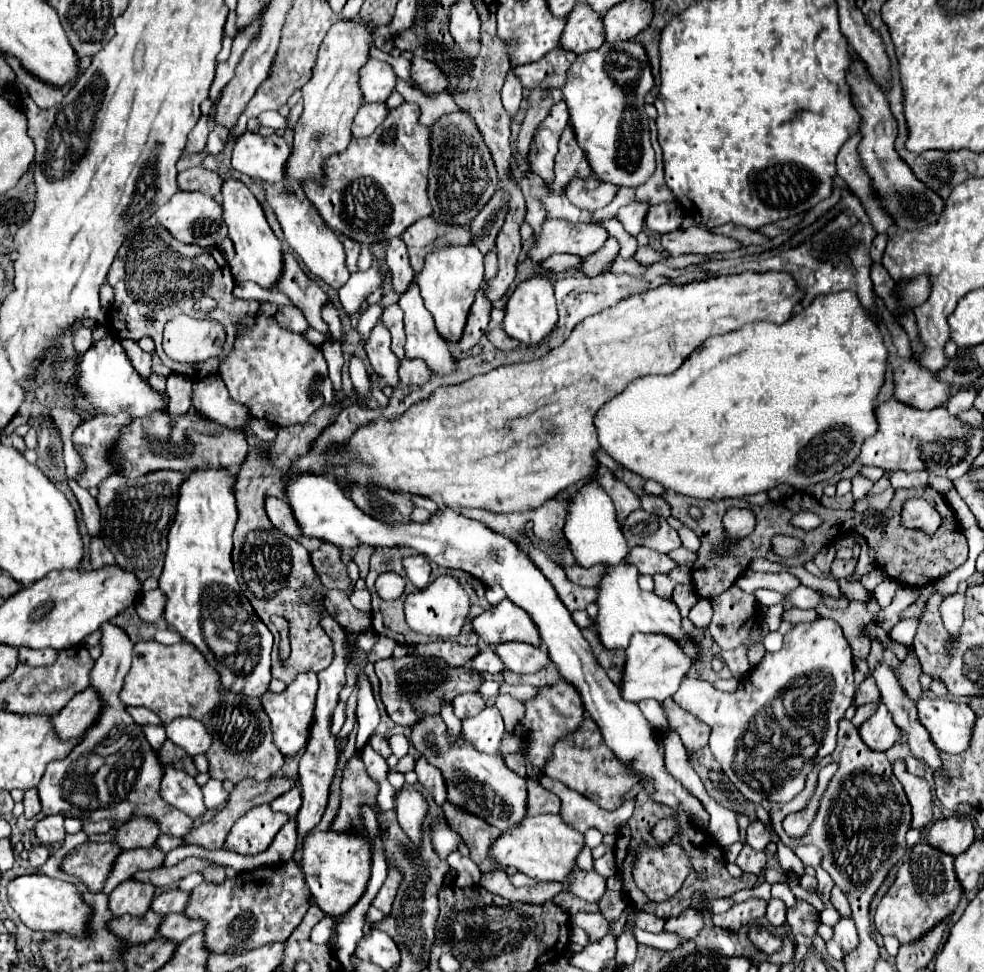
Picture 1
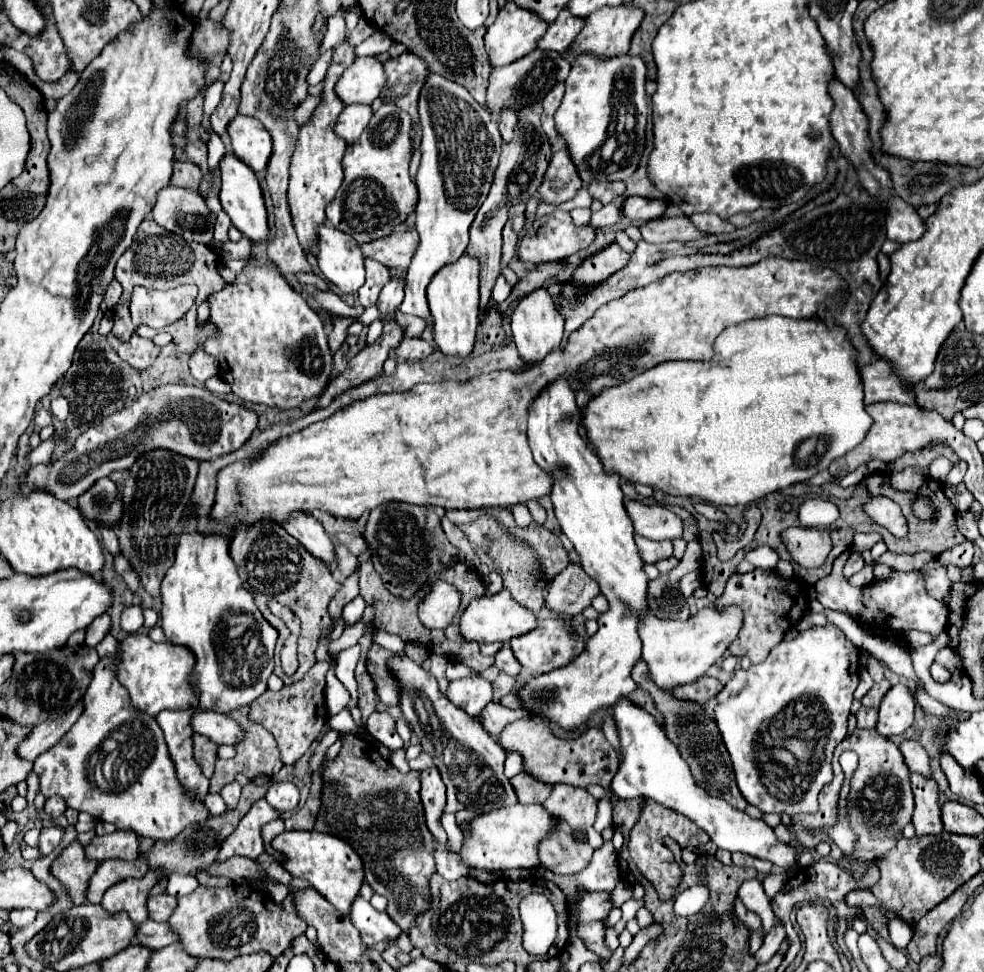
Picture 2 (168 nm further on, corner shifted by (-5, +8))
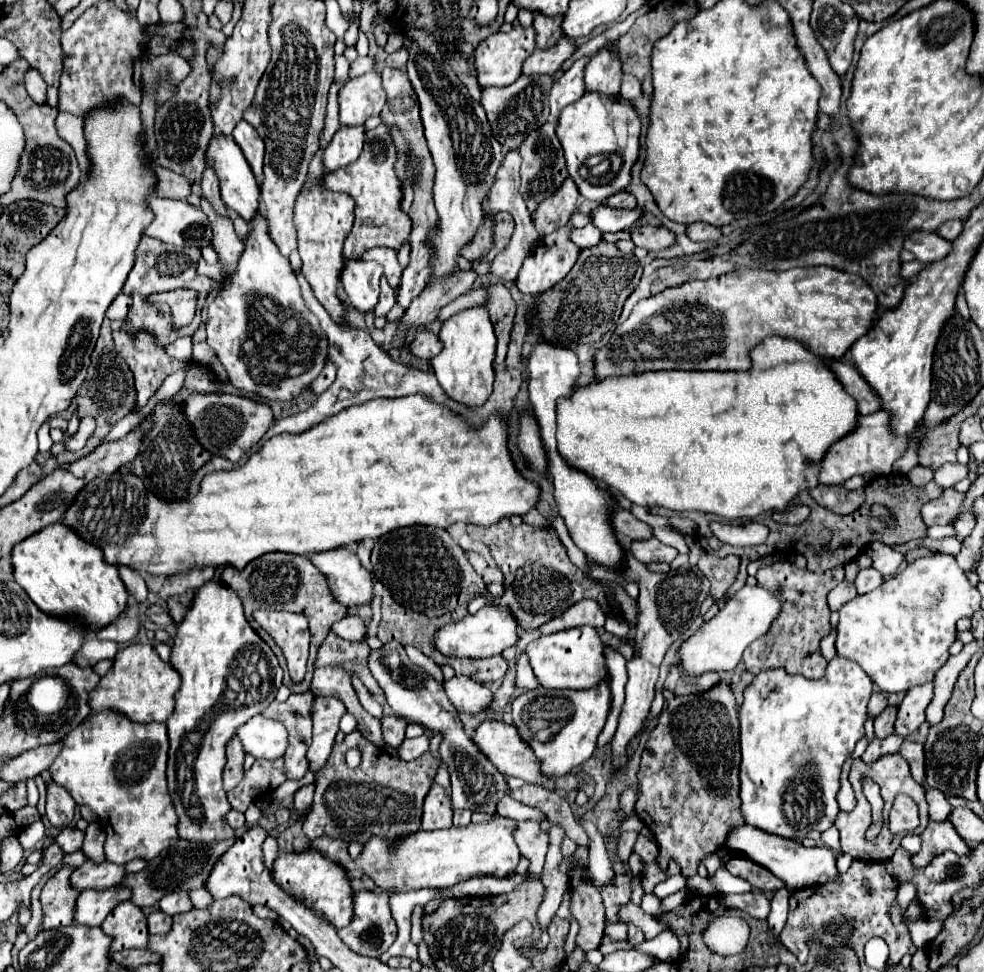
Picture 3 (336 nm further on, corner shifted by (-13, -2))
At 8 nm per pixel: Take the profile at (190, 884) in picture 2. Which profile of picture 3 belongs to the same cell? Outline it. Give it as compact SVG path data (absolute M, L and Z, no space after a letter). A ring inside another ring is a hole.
M177 891L177 893L165 895L165 897L159 901L159 909L165 911L167 915L177 915L177 913L187 913L187 911L191 911L191 909L193 909L193 903L191 903L187 891Z

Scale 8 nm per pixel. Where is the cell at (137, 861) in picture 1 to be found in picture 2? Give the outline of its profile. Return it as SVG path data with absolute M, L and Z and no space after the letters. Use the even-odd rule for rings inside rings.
M137 857L135 861L121 861L121 859L111 859L103 861L97 865L97 871L93 873L89 885L87 885L87 903L101 903L103 893L123 881L123 879L139 879L149 871L147 861Z

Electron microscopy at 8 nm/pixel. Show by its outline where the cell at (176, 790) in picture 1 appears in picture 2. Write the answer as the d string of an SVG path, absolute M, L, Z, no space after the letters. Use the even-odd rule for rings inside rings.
M205 795L205 807L209 809L209 813L211 815L221 815L223 811L227 811L227 805L225 805L225 801L223 801L223 797L221 795Z

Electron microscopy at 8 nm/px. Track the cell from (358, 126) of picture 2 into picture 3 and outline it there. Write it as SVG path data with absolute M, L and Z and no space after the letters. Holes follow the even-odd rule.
M357 125L357 127L341 127L329 147L325 149L323 155L323 165L325 171L335 171L339 167L345 167L347 163L353 163L363 149L363 141L365 141L365 127Z

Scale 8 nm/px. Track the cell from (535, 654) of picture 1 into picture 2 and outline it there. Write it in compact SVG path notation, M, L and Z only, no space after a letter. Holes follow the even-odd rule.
M573 617L541 619L533 631L511 639L511 649L517 657L517 661L525 669L535 671L537 675L549 673L553 669L569 665L585 649L585 623L579 619L573 619Z

